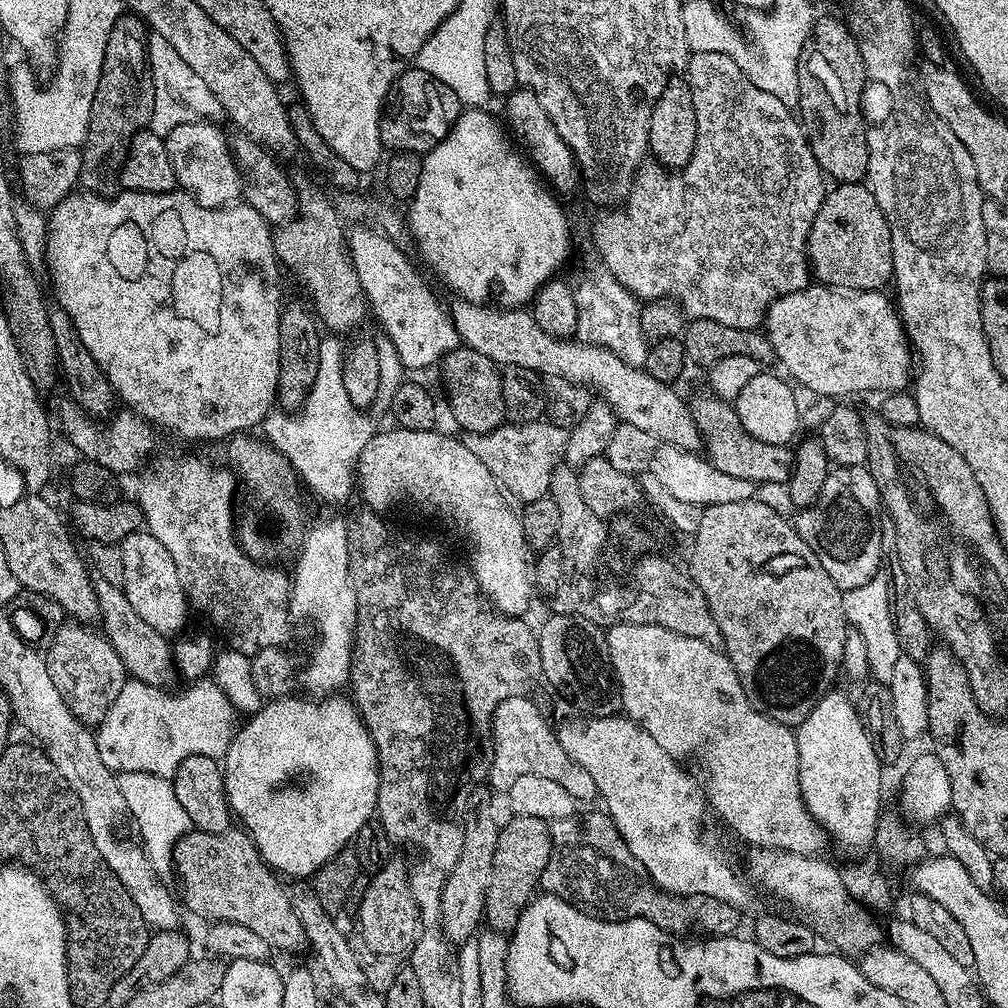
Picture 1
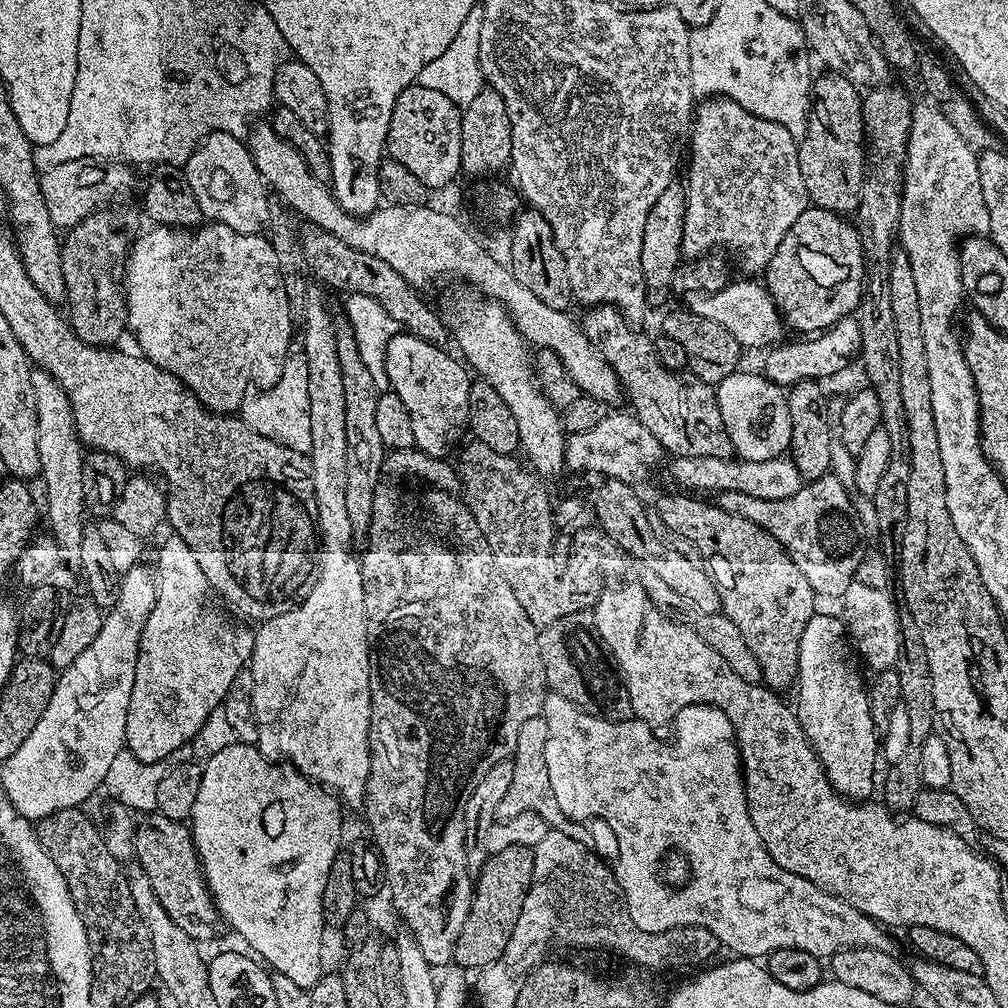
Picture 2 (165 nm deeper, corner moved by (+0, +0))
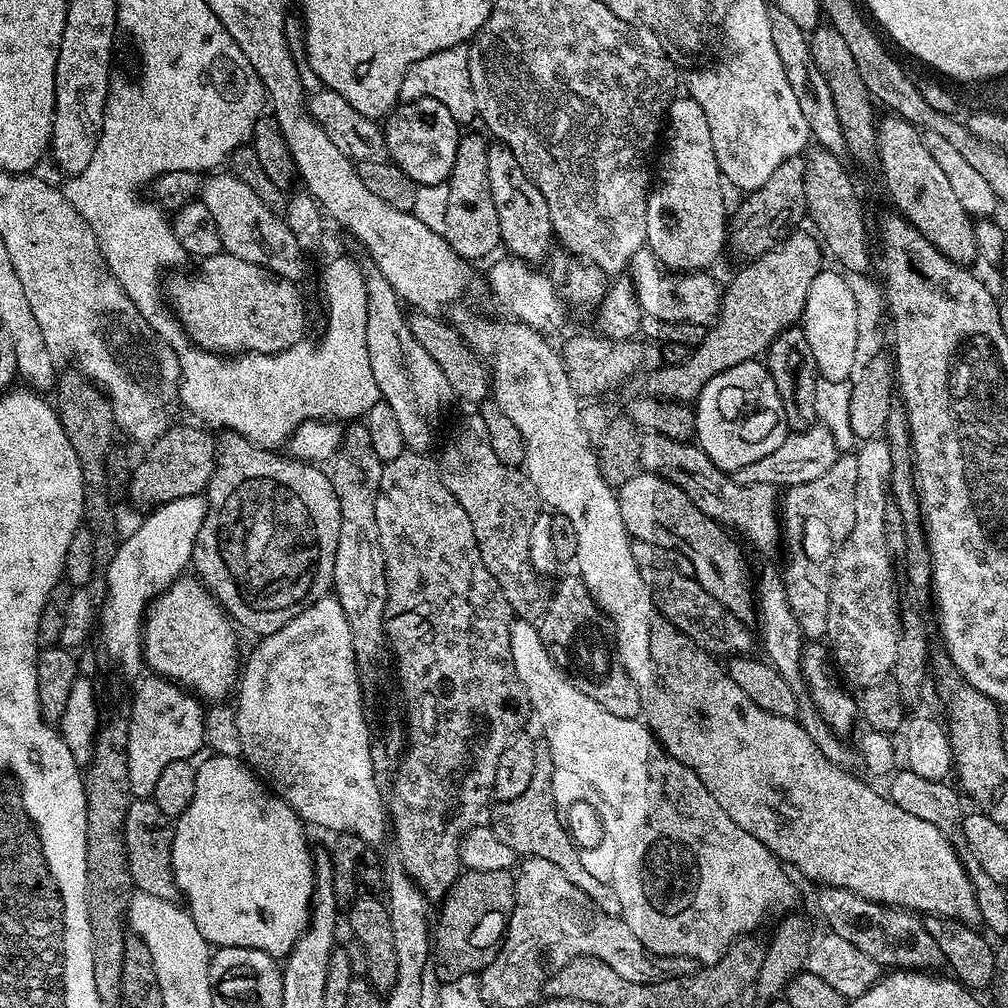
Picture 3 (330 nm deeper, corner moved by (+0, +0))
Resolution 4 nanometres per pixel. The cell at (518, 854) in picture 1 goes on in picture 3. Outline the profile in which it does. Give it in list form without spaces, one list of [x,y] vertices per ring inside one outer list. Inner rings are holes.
[[[486,870],[485,872],[465,871],[452,885],[442,901],[438,919],[434,924],[432,960],[434,976],[441,985],[454,982],[466,975],[477,975],[494,962],[497,949],[480,944],[496,936],[495,912],[507,914],[516,901],[516,881],[509,870]]]

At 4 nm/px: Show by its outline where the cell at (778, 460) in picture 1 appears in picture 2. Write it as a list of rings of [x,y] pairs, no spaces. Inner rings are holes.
[[[598,304],[587,309],[582,316],[586,338],[600,353],[620,379],[625,397],[632,399],[631,411],[658,438],[665,453],[677,456],[713,456],[729,458],[733,455],[732,443],[726,434],[722,414],[718,410],[716,390],[702,382],[693,372],[667,369],[655,352],[653,337],[635,332],[633,325],[622,313],[609,304]]]

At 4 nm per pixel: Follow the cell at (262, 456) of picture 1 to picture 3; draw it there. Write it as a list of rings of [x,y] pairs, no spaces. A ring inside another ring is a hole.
[[[225,431],[219,437],[216,449],[216,469],[212,471],[212,477],[206,489],[208,513],[192,551],[191,567],[204,587],[216,597],[218,603],[224,607],[224,611],[241,629],[243,629],[242,627],[249,628],[250,631],[257,632],[255,635],[260,638],[282,630],[282,626],[286,626],[286,622],[290,622],[290,618],[298,618],[298,614],[302,614],[302,610],[306,610],[311,604],[318,602],[318,598],[329,595],[334,574],[334,554],[338,550],[340,507],[338,498],[334,494],[331,475],[315,463],[305,463],[302,460],[293,459],[288,454],[279,456],[280,454],[279,451],[271,448],[261,448],[258,444],[251,444],[248,439],[236,432]]]

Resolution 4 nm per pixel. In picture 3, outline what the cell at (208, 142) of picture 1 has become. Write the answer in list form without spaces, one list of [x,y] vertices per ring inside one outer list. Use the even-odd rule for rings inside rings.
[[[217,171],[203,181],[199,199],[214,217],[214,226],[218,226],[218,234],[224,243],[223,251],[251,264],[260,264],[276,276],[300,282],[304,276],[305,249],[298,246],[298,238],[294,238],[288,223],[270,211],[246,182],[232,175],[231,171]]]

